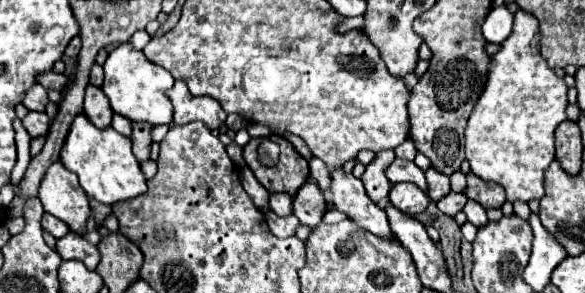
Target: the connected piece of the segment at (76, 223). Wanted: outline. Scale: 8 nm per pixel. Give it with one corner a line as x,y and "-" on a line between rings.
60,161
46,170
38,198
44,210
66,222
70,230
78,234
86,232
86,220
90,216
88,196
82,192
78,178
72,172
66,172

